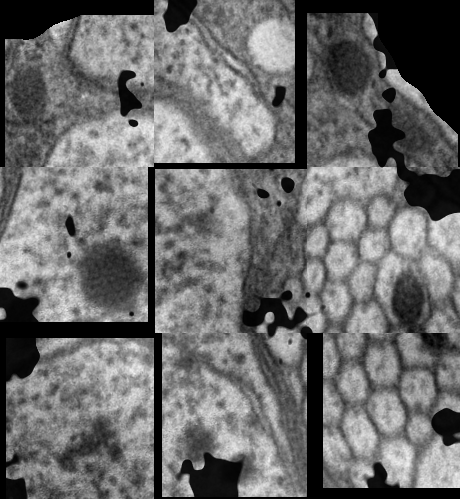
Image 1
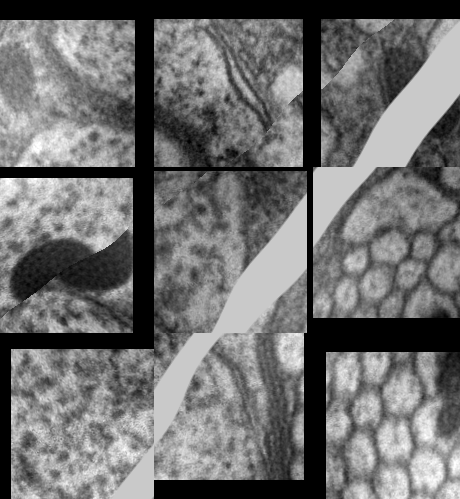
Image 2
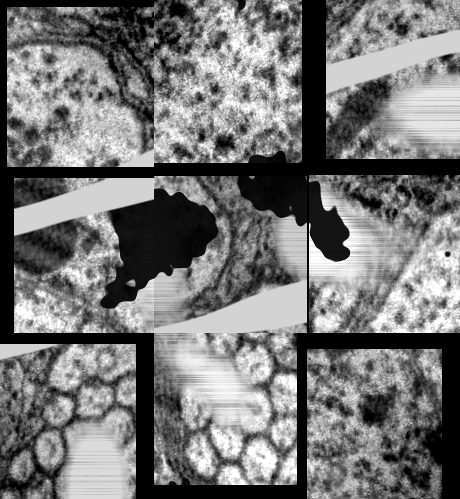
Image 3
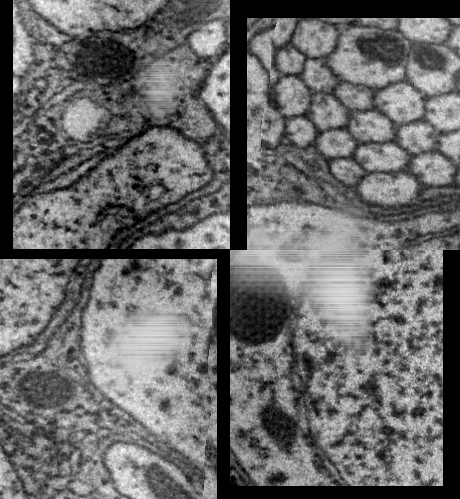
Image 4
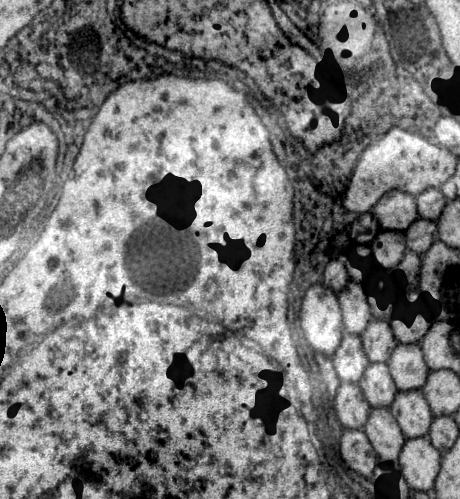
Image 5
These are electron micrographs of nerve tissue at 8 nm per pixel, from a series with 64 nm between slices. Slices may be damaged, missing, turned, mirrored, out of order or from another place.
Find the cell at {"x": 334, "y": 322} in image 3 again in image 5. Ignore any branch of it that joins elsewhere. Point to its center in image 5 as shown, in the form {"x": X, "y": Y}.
{"x": 24, "y": 176}

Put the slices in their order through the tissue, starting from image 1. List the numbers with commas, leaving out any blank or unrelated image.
1, 5, 2, 4, 3

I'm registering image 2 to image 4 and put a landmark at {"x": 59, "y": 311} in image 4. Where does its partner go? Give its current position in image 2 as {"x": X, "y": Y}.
{"x": 101, "y": 102}

